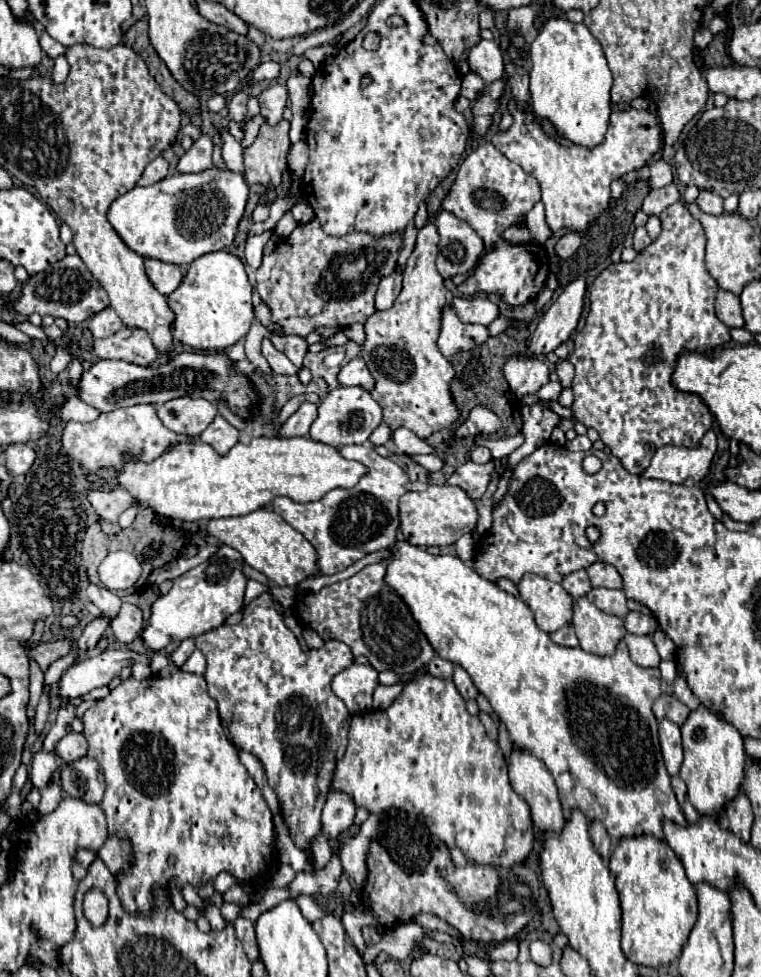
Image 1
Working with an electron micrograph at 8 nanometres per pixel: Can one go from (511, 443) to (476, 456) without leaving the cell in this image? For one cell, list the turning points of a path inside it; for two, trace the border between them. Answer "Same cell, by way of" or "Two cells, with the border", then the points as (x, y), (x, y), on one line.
Two cells, with the border (475, 446), (485, 446), (486, 448), (489, 448), (494, 459)

